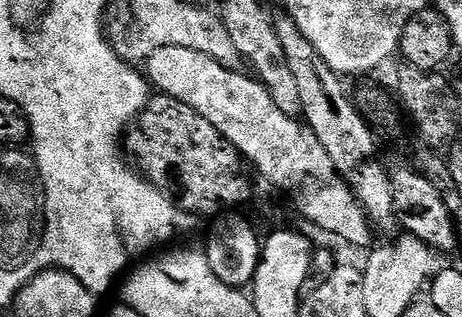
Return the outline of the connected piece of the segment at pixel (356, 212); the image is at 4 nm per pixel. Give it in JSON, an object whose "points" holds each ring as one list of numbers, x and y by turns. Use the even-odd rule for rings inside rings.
{"points":[[159,48,154,54,149,55,143,70,150,83,160,93,169,94,175,100,183,100,183,104,191,104,191,108,195,108,199,116,207,116,207,120,211,120,211,124,215,124,215,128,223,132,225,139,239,151,242,158,248,160,252,167,254,164,257,168,256,173,285,191,296,213,298,210,307,221,314,222,317,230,327,229,329,232,335,232,349,243,356,244,358,248,369,248,374,245,375,230,371,225,371,219,362,208,361,201,353,194,353,188,337,174,327,148,319,142,316,134,302,125,294,115,285,114,279,109,275,100,256,77,248,73,241,74,242,72,237,70,228,70,211,56,195,52,195,48]]}

